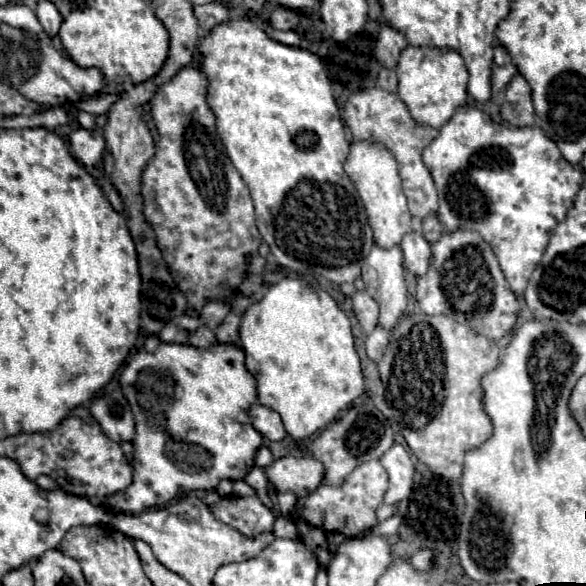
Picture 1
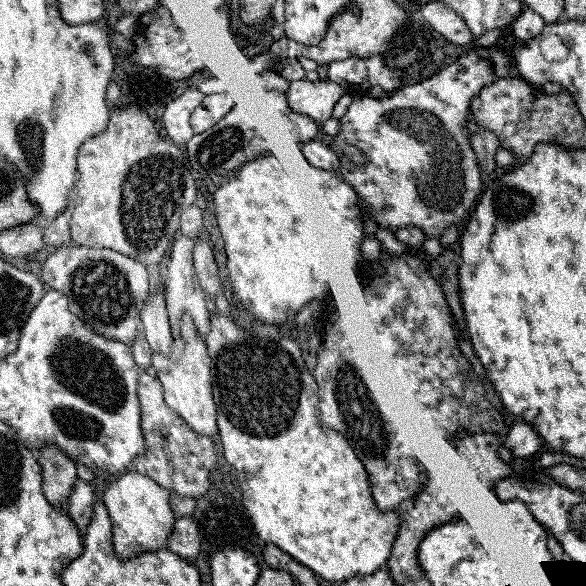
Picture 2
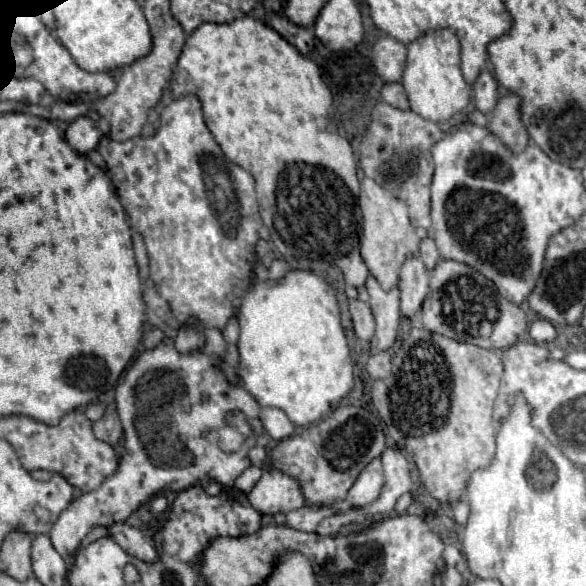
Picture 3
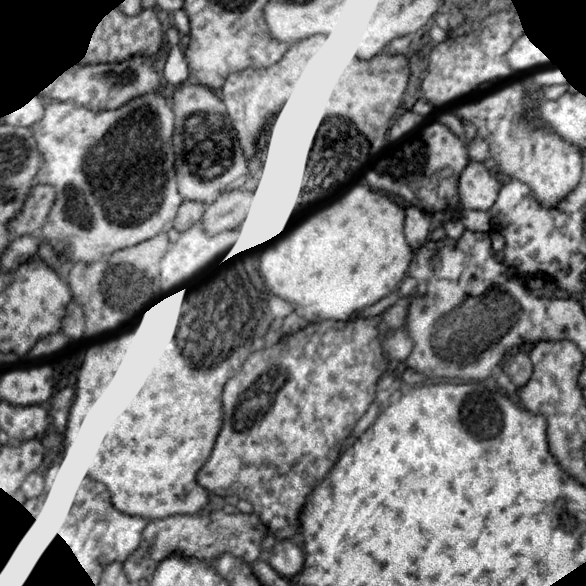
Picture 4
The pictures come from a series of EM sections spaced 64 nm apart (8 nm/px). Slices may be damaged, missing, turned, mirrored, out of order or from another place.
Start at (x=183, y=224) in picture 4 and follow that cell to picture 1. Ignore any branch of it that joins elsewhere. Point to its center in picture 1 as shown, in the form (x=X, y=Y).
(x=432, y=228)

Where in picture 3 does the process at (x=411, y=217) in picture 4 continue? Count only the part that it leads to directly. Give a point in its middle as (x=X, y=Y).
(x=278, y=425)

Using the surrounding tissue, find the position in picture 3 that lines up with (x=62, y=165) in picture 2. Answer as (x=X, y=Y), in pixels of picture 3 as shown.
(x=509, y=435)

